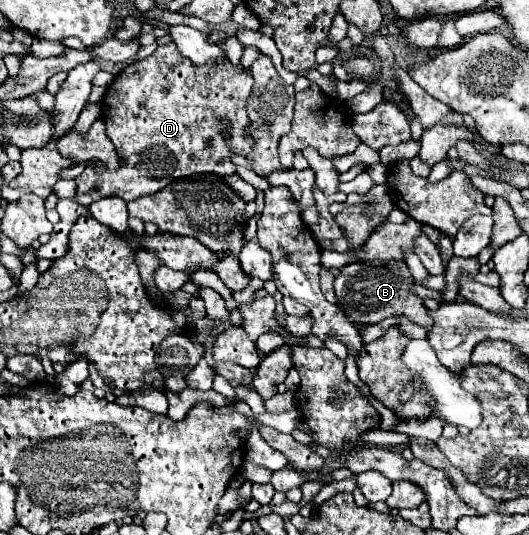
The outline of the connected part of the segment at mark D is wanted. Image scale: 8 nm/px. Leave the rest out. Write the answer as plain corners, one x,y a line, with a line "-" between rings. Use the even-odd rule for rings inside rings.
170,42
166,46
158,46
156,52
152,56
148,56
146,60
140,60
140,62
134,62
130,64
126,70
122,70
122,74
118,74
114,78
114,82
106,88
106,96
102,100
102,120
106,122
106,134
110,136
110,140
114,142
116,150
118,150
118,156
124,158
124,162
120,162
120,168
116,172
96,172
96,162
92,166
88,166
82,176
76,178
78,182
78,190
76,190
76,202
80,202
82,206
90,206
92,202
100,200
100,198
106,198
106,196
120,196
124,200
134,200
134,198
140,198
140,196
150,196
150,194
156,194
158,190
162,190
164,186
168,186
172,180
178,180
178,178
186,178
186,176
196,176
196,174
216,174
216,176
228,176
228,174
234,174
236,172
236,166
230,162
230,156
228,152
236,152
244,158
248,158
248,154
252,152
252,138
248,138
244,134
246,126
248,126
248,112
246,112
246,100
248,100
248,94
252,92
252,76
248,72
244,72
242,68
234,66
232,62
229,61
229,64
223,64
223,70
210,70
210,66
196,66
192,64
188,58
184,58
176,46
-
220,118
228,118
232,122
232,126
228,128
232,140
230,144
226,144
226,140
220,136
220,130
224,126
220,126

